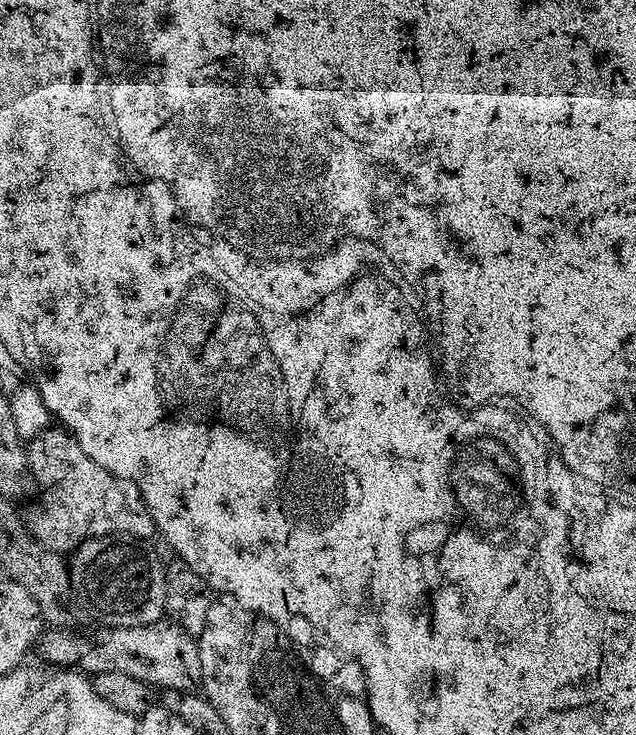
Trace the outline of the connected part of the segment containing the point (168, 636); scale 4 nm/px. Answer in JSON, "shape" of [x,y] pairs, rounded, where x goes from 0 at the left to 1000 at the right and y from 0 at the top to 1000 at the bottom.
{"shape":[[[263,842],[250,844],[247,849],[231,849],[230,852],[204,852],[203,854],[171,853],[170,860],[159,865],[151,865],[143,871],[138,865],[124,865],[123,859],[112,853],[96,853],[83,859],[83,865],[77,863],[64,864],[60,872],[60,887],[63,893],[82,906],[93,906],[101,912],[124,912],[132,917],[153,917],[170,913],[190,913],[192,917],[201,917],[204,925],[222,925],[226,931],[247,933],[252,939],[264,936],[281,936],[302,939],[316,929],[318,913],[314,910],[314,878],[310,867],[297,863],[294,856],[275,846],[266,846]]]}

